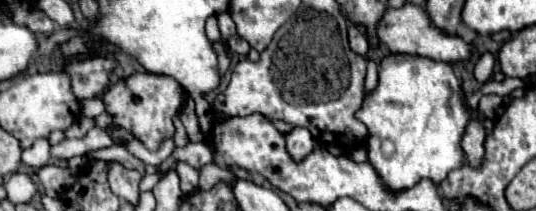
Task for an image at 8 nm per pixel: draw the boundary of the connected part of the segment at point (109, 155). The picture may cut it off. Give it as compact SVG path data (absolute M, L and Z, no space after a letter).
M109 146L109 148L101 148L101 150L95 150L95 152L89 152L89 154L87 154L87 158L89 158L89 160L117 162L117 164L121 164L121 166L125 166L125 168L133 168L133 170L137 170L137 172L145 174L145 164L143 164L139 158L131 156L123 146Z

